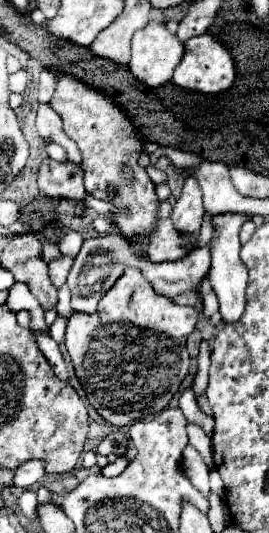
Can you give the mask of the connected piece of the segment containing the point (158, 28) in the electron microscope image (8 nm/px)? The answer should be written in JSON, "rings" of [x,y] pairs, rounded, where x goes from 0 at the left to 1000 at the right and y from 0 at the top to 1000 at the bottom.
{"rings":[[[554,41],[494,68],[487,139],[546,161],[606,161],[643,146],[643,131],[680,109],[680,83],[658,79],[613,45]]]}

